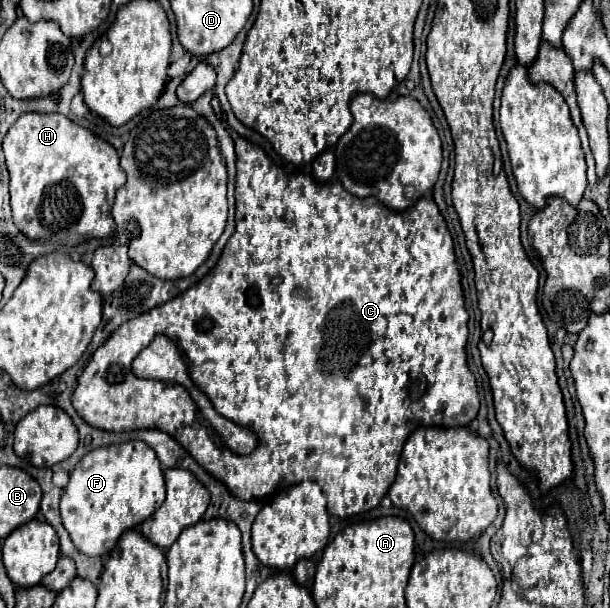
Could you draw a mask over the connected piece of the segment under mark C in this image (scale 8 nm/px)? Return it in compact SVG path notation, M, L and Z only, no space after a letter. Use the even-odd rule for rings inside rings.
M231 131L231 137L235 141L237 149L237 183L235 183L235 199L237 199L237 213L235 213L235 233L227 241L221 259L213 267L211 273L207 273L199 283L195 283L191 289L183 291L175 299L135 317L123 323L119 329L111 333L111 337L93 353L89 359L87 367L83 369L77 387L73 391L73 407L81 415L85 423L91 427L99 427L103 431L135 431L135 429L159 429L169 433L177 443L181 443L193 459L205 467L215 479L223 481L225 487L243 501L257 501L269 495L279 493L283 487L289 487L291 483L303 481L305 479L305 469L307 475L319 483L321 491L327 497L327 511L337 517L351 517L363 511L369 511L381 503L385 493L389 491L391 483L395 481L397 475L397 463L403 451L403 443L415 431L419 425L439 425L439 427L461 427L469 425L479 411L479 393L477 393L477 383L473 373L467 367L467 355L465 355L465 345L467 345L467 309L465 309L465 299L463 299L463 289L461 289L461 273L455 261L455 251L453 251L453 239L451 233L431 197L419 199L411 209L407 211L395 211L385 205L381 205L373 197L359 199L351 195L349 191L343 189L339 181L327 181L327 183L317 183L307 175L285 175L281 167L277 167L265 151L241 137L239 133ZM163 331L171 341L177 343L177 347L183 349L185 357L189 357L189 373L195 385L211 399L215 411L223 415L225 419L249 427L255 431L259 445L251 455L227 455L219 451L215 441L211 439L209 431L201 425L197 407L189 395L189 391L179 385L179 383L163 383L163 381L149 381L149 379L139 379L131 371L133 359L143 351L145 345L153 341L153 337Z

